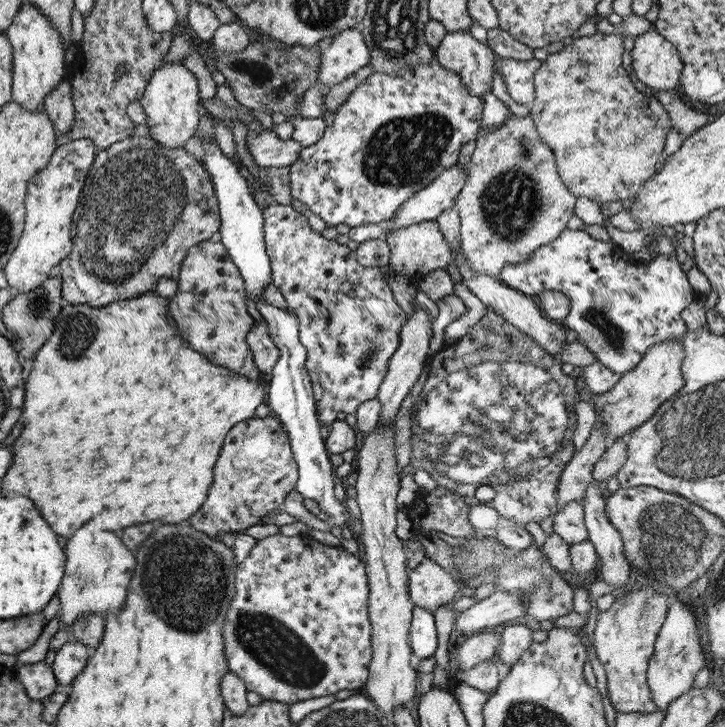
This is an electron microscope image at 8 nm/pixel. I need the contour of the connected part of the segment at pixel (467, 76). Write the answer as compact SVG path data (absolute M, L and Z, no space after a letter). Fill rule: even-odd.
M465 31L446 32L433 52L438 63L457 74L466 93L481 97L490 91L494 54Z

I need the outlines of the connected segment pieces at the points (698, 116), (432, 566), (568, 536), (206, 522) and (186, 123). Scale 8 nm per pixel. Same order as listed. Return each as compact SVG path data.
M674 88L658 90L654 97L668 114L670 128L677 129L683 138L687 138L692 132L699 130L707 123L707 116L690 106L686 106Z
M422 559L408 573L410 601L428 611L451 602L458 590L459 582L431 559Z
M569 501L553 515L553 533L568 545L587 539L581 501Z
M270 414L262 419L251 418L235 424L227 431L221 451L212 468L212 481L206 499L197 512L187 519L187 526L191 526L197 532L219 539L219 532L241 533L250 526L263 523L272 510L281 508L286 494L294 490L298 477L295 464L286 432L277 420L270 418Z
M162 63L151 73L142 97L138 101L146 112L147 135L162 147L182 148L195 134L197 118L199 118L197 110L201 103L197 83L195 75L182 63Z

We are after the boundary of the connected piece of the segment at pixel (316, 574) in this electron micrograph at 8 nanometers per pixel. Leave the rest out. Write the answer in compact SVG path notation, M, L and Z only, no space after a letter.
M308 532L303 535L284 536L275 533L263 539L255 540L255 545L242 562L236 564L234 578L234 595L229 603L222 624L222 641L227 658L227 667L239 677L249 692L256 692L262 699L275 700L285 704L293 704L300 700L334 695L338 690L356 690L363 687L368 677L368 666L371 660L370 645L371 625L368 617L368 586L364 561L360 555L353 555L341 546L330 547L313 539Z

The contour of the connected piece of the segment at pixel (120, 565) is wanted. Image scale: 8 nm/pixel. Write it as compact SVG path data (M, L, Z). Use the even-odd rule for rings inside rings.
M89 522L85 526L81 526L65 545L65 566L64 573L60 582L60 587L56 590L59 598L59 620L61 628L71 628L72 624L79 618L85 617L86 614L95 613L101 615L103 618L106 614L117 614L125 600L126 588L129 579L132 577L135 566L135 559L133 552L129 550L121 541L118 534L113 532L105 532L101 530L97 524L89 528Z

